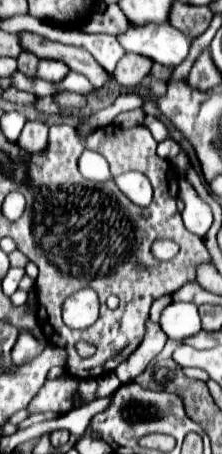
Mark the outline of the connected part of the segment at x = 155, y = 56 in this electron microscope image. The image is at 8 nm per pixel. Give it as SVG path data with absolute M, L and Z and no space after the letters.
M169 23L145 25L145 29L135 29L135 25L131 25L117 39L127 53L149 57L151 61L157 61L165 67L181 65L191 49L191 39Z

